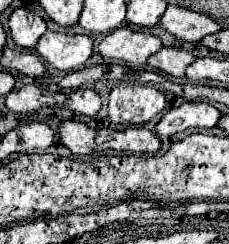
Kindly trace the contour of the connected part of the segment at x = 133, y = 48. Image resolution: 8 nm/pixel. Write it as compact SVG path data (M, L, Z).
M118 27L100 41L98 51L102 57L114 59L114 61L144 65L146 59L152 53L156 53L160 47L162 47L160 39L146 29Z

